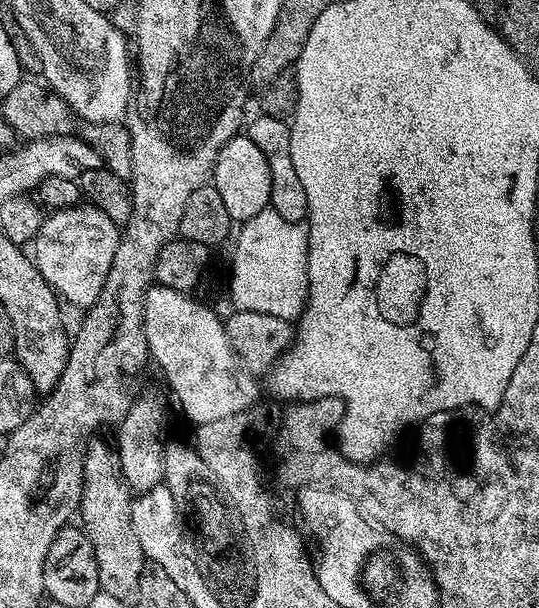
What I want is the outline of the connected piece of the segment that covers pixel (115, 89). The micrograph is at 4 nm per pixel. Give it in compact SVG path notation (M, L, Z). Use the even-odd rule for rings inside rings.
M118 27L111 30L111 72L91 72L91 76L75 76L75 72L55 72L51 68L51 78L59 88L63 88L60 99L67 104L76 117L91 124L115 124L129 112L131 88L133 92L133 68L129 63L129 44L123 41L123 32ZM127 60L128 64L127 65ZM87 96L91 96L87 100ZM127 103L128 108L127 108Z

